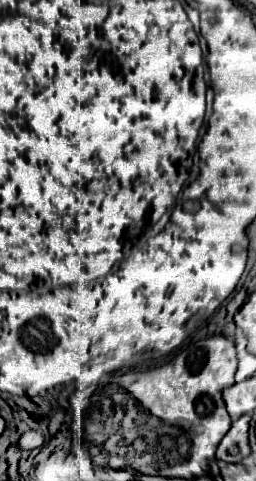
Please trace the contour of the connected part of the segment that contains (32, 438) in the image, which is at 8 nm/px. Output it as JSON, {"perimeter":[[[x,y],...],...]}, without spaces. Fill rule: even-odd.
{"perimeter":[[[24,432],[18,440],[18,446],[22,450],[32,450],[32,448],[42,446],[42,442],[44,442],[44,436],[40,432]]]}

